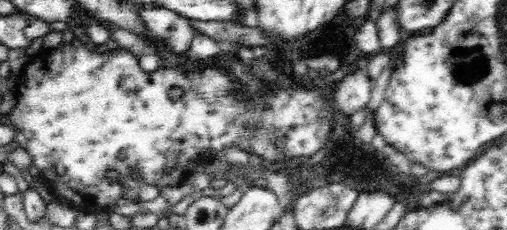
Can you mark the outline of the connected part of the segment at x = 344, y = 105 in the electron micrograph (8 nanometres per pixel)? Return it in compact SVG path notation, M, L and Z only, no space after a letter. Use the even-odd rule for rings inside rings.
M362 69L346 75L336 86L332 106L343 118L352 116L358 110L367 110L372 92L372 82Z

